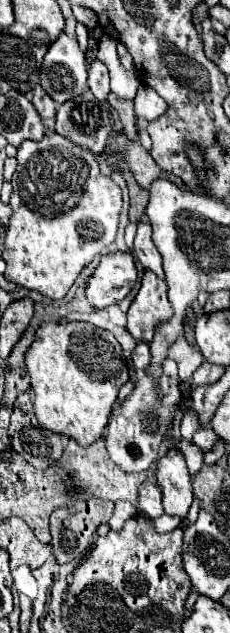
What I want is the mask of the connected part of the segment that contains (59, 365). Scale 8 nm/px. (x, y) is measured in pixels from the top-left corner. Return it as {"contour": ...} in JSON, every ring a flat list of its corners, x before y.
{"contour":[[45,322,25,354,35,392,35,416,41,426,75,438,81,446,103,436,119,388,129,380,123,350,113,334,87,322]]}

